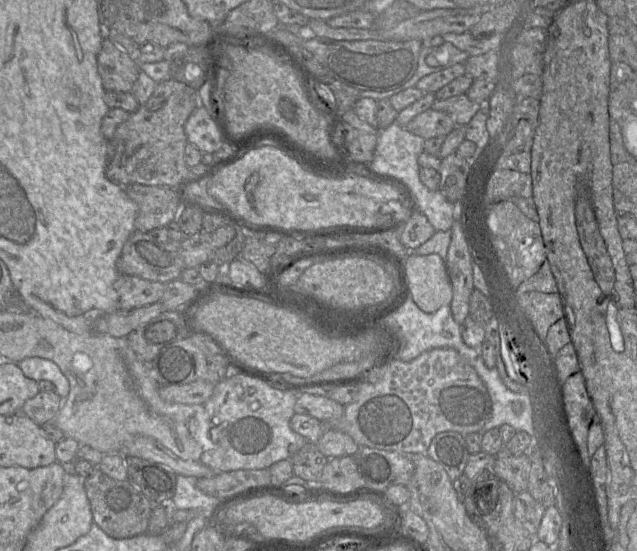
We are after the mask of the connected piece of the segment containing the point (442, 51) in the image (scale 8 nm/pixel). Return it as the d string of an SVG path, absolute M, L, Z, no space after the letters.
M448 42L439 46L423 46L418 59L415 74L404 85L403 90L415 87L426 75L441 71L458 63L465 63L469 54Z

